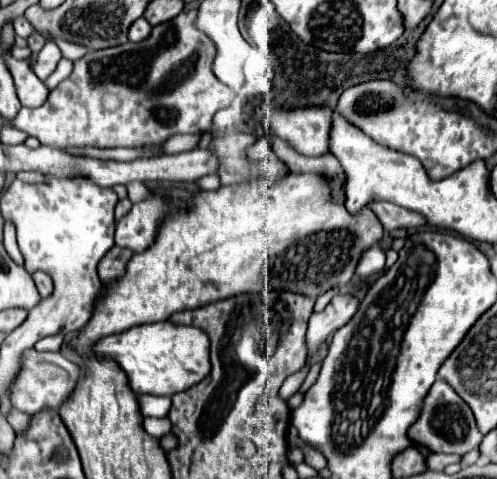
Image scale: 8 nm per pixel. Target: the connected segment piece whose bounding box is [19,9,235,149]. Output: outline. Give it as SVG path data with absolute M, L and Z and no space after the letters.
M197 9L183 11L169 23L153 27L151 35L139 43L125 43L103 51L87 51L73 63L73 73L63 79L41 107L19 111L19 129L37 137L41 145L49 147L159 147L169 137L179 133L209 133L213 115L229 107L235 93L213 75L213 59L217 55L215 43L197 29Z

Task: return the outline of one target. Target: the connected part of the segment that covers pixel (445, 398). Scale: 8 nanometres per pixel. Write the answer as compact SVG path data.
M437 379L433 383L423 403L423 411L419 419L409 429L409 439L417 445L431 449L433 453L457 453L457 455L465 455L471 449L479 447L481 443L481 435L477 431L477 423L469 405L463 399L459 399L459 395L445 379Z

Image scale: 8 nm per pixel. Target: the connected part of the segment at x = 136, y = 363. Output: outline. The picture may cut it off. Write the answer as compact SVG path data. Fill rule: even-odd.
M159 321L149 325L131 327L125 333L103 337L93 351L97 357L115 359L127 373L129 385L135 393L151 395L175 395L187 391L191 385L203 381L209 371L209 339L201 329L189 325L177 325L171 321Z

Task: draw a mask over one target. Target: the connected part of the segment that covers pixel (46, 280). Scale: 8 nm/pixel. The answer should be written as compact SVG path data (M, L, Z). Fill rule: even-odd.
M43 271L33 273L31 277L33 277L35 285L37 285L39 295L41 295L41 297L49 297L49 295L51 295L51 291L53 291L53 281L51 281L51 277L49 277L47 273L43 273Z

